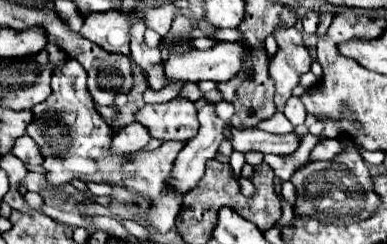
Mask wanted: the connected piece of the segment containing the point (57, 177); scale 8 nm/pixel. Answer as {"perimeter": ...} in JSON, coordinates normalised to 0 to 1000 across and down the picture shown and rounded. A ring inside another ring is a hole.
{"perimeter":[[[176,250],[134,307],[134,389],[124,414],[88,430],[80,443],[88,463],[88,496],[67,525],[72,549],[103,594],[114,627],[114,684],[119,684],[119,734],[134,758],[165,758],[186,734],[207,742],[248,742],[248,750],[289,750],[289,758],[320,758],[331,775],[346,775],[351,791],[367,791],[388,816],[408,807],[429,775],[429,734],[439,725],[444,668],[455,635],[470,619],[470,578],[429,578],[403,619],[362,619],[351,652],[320,660],[315,643],[284,635],[284,586],[289,586],[289,520],[243,455],[238,398],[222,365],[222,283],[202,250]],[[119,504],[160,504],[176,520],[176,611],[165,627],[145,627],[129,598],[132,578],[109,553],[109,516]]]}

